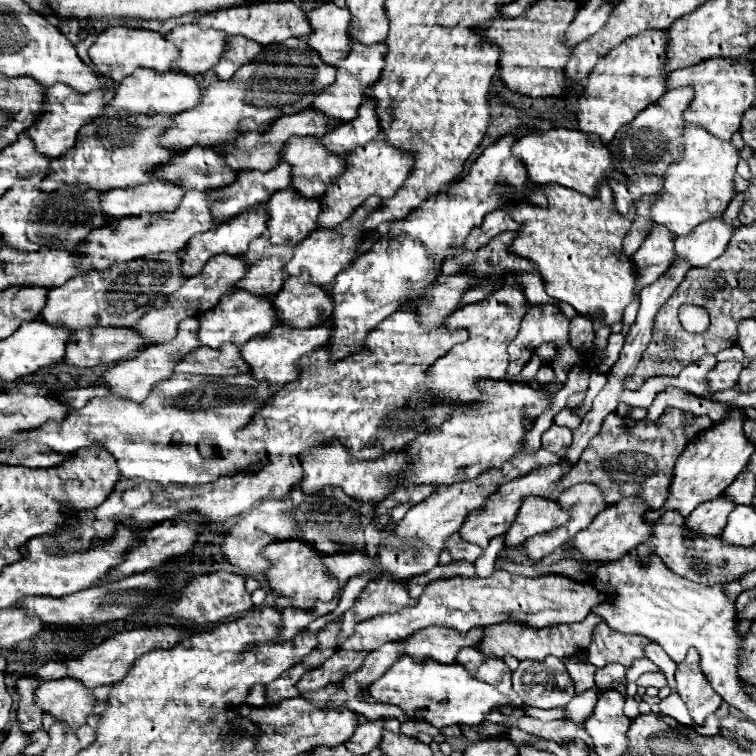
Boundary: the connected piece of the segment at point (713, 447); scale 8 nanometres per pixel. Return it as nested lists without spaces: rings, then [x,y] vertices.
[[[732,408],[724,420],[700,432],[696,438],[688,442],[688,448],[676,462],[670,496],[662,510],[678,510],[682,516],[690,516],[690,512],[700,502],[716,498],[734,482],[734,478],[748,466],[748,460],[754,452],[754,444],[746,440],[746,434],[742,430],[744,420],[746,420],[744,410]]]

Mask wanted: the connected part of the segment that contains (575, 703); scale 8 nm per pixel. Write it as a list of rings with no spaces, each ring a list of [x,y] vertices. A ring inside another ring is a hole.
[[[594,686],[592,690],[584,692],[584,694],[576,694],[572,700],[565,706],[564,718],[574,720],[574,722],[582,723],[588,719],[588,716],[592,714],[592,708],[594,708],[594,702],[596,702],[596,696],[598,696],[598,688]]]

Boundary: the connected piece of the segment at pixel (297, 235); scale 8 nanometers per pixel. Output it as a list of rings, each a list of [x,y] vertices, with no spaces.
[[[286,188],[268,200],[268,212],[268,230],[274,244],[284,244],[288,240],[302,242],[318,228],[322,202],[318,198],[306,200],[304,196],[298,196],[294,188]]]

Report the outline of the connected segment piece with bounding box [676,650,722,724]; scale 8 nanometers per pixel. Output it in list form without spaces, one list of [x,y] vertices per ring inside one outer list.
[[[688,650],[686,660],[678,664],[676,686],[680,698],[688,704],[696,724],[702,724],[722,704],[722,696],[718,696],[718,692],[714,692],[714,688],[706,680],[700,668],[700,656],[694,650]]]

